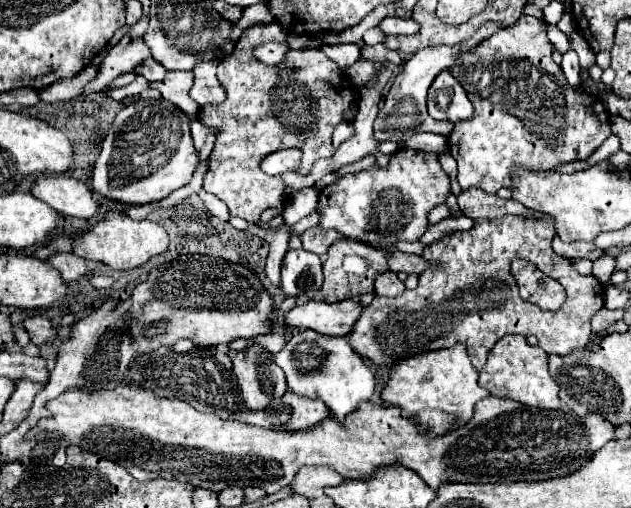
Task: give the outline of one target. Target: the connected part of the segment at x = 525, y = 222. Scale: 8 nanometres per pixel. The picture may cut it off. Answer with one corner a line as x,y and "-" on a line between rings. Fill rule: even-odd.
499,217
493,221
475,221
475,227
471,231
457,231
453,235
447,235
431,245
427,245
427,251
423,251
425,259
437,261
439,267
427,269
419,275
419,287
413,291
405,291
399,295
399,299
383,299
375,295
373,303
363,309
361,317
355,321
353,331
347,335
349,345
355,353
359,353
363,359
373,361
375,365
381,367
393,367
399,361
407,357
415,357
419,353
427,351
437,351
437,349
447,349
453,347
455,343
463,343
467,347
469,359
477,371
483,369
487,355
491,347
503,339
505,335
535,335
539,341
539,347
547,351
549,355
567,355
575,349
585,349
589,343
591,335
591,317
603,307
605,303
605,289
603,285
591,275
583,277
577,273
567,257
559,257
551,249
555,229
549,223
541,223
533,217
-
513,259
525,259
543,273
558,281
566,291
565,305
559,311
543,311
533,303
527,303
519,297
515,279
509,273
509,265

